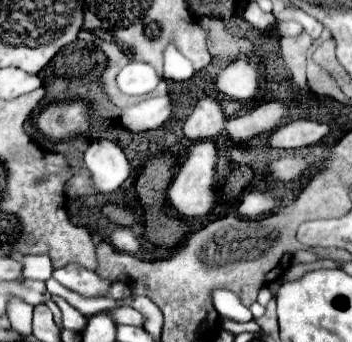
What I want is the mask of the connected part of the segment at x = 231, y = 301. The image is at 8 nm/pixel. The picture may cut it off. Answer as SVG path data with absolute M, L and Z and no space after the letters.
M225 289L213 291L213 305L215 305L219 317L223 317L223 319L231 319L231 321L239 321L239 323L253 319L251 311L231 291L225 291Z

